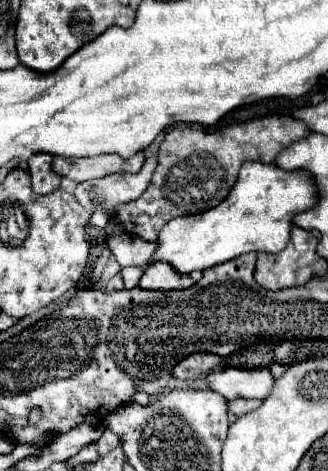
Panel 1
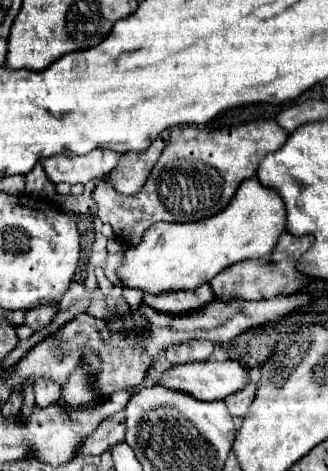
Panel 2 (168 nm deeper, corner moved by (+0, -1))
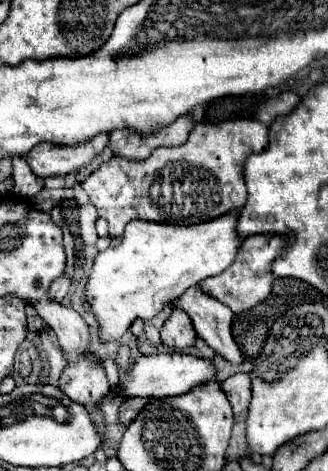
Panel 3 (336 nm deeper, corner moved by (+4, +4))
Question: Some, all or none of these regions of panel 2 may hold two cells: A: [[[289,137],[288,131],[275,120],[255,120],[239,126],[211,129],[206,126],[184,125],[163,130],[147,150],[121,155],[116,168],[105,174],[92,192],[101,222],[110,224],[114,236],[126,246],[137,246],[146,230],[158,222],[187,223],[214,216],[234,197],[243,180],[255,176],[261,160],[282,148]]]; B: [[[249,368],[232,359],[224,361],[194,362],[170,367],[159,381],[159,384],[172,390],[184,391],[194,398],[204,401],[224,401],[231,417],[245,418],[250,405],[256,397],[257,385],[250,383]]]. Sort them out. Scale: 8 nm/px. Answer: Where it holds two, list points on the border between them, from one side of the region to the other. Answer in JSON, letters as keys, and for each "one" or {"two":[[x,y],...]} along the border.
{"A":{"two":[[170,130],[165,146],[139,191],[131,195],[118,193],[105,181],[101,181]]},"B":{"two":[[251,383],[236,393],[222,400]]}}

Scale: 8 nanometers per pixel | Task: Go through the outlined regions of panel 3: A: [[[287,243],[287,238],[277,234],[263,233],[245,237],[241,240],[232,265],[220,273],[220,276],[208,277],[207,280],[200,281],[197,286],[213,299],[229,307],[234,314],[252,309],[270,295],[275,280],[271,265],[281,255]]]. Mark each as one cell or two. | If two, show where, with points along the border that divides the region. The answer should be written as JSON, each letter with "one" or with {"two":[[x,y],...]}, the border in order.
{"A":"one"}

